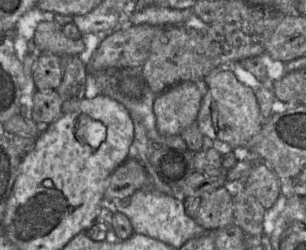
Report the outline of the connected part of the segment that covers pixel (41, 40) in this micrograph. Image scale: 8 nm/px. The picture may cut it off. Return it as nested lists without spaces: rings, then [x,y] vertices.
[[[54,20],[39,23],[33,42],[41,53],[52,53],[57,56],[79,55],[85,50],[84,41],[69,39],[63,33],[62,27]]]

